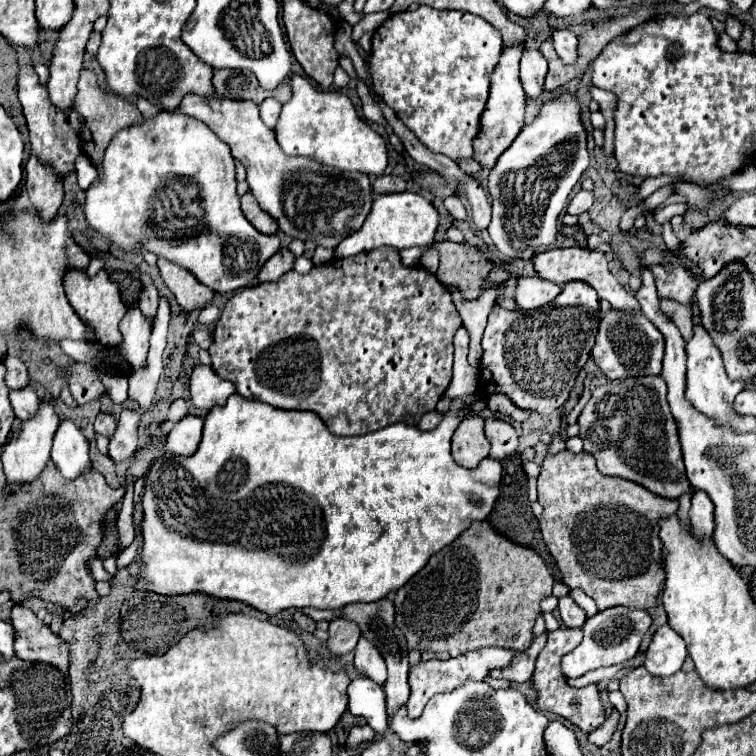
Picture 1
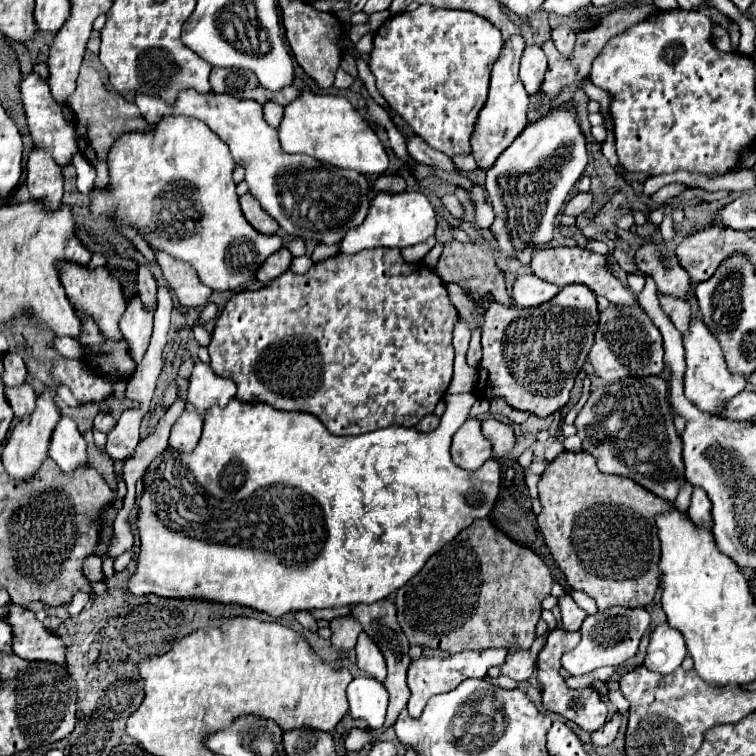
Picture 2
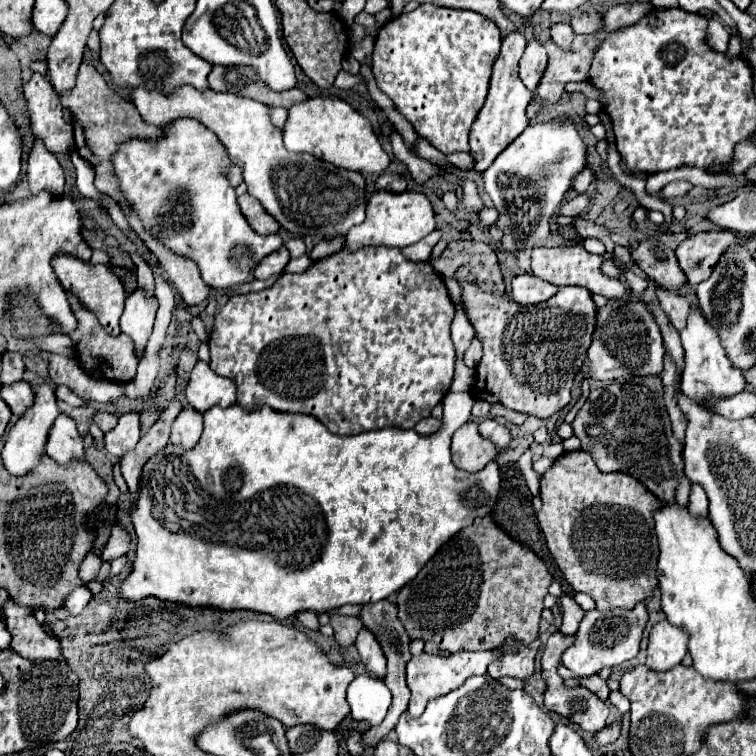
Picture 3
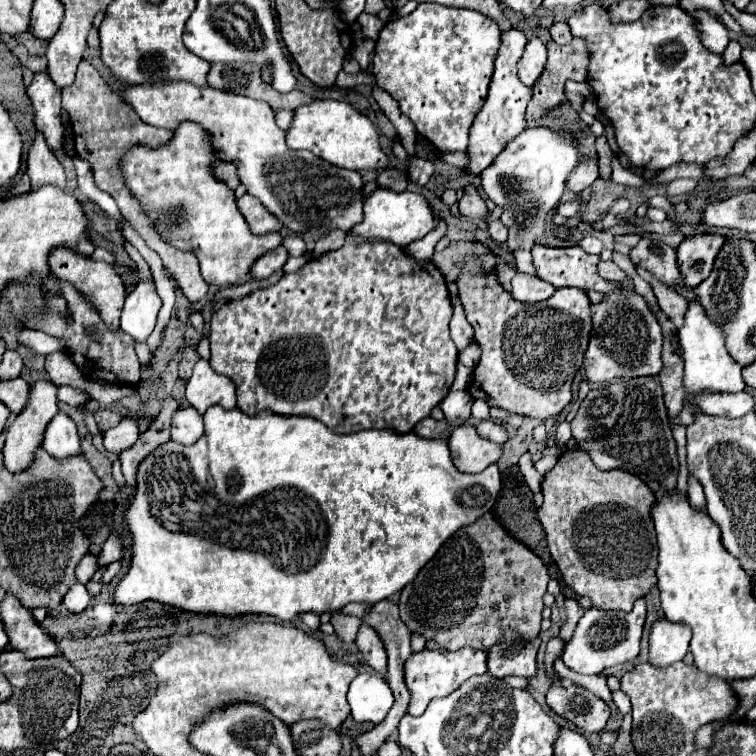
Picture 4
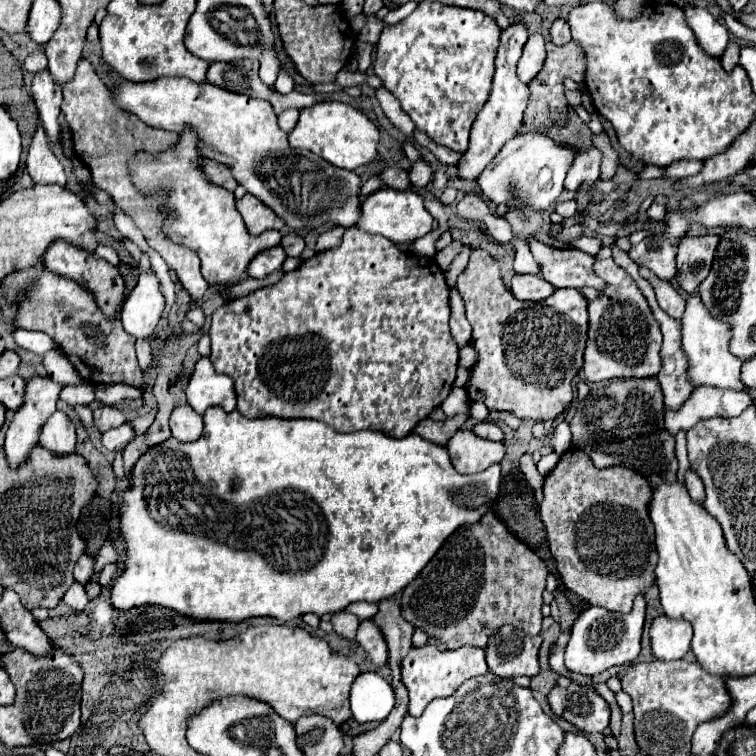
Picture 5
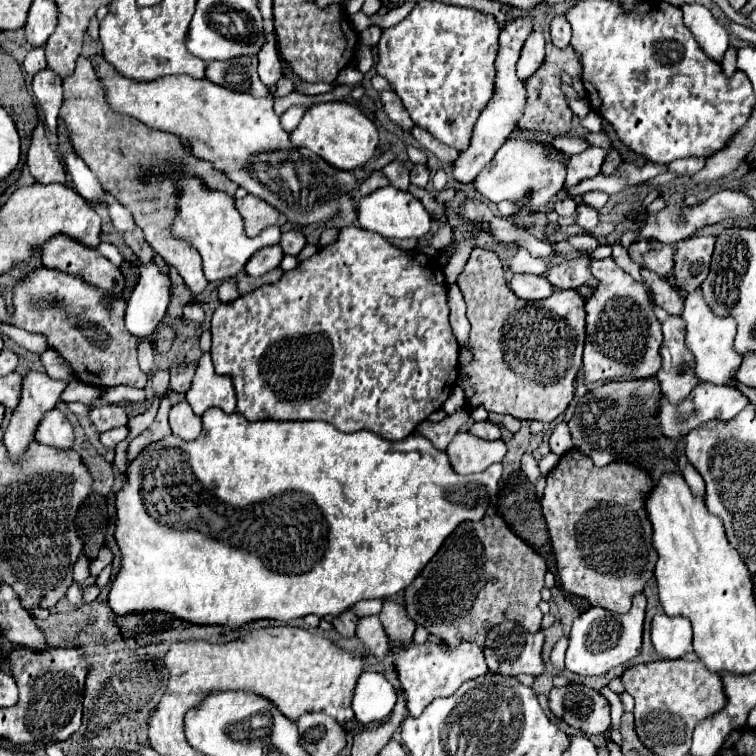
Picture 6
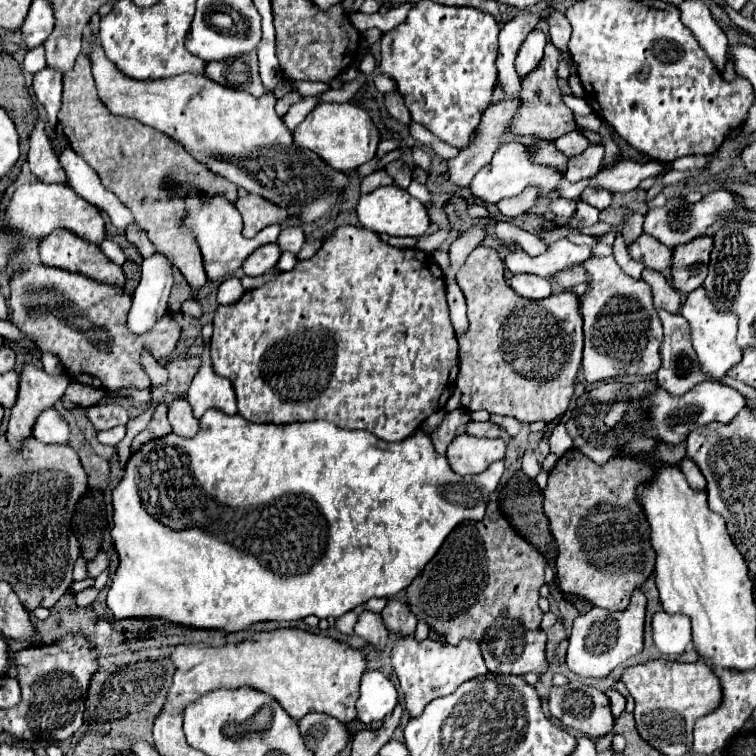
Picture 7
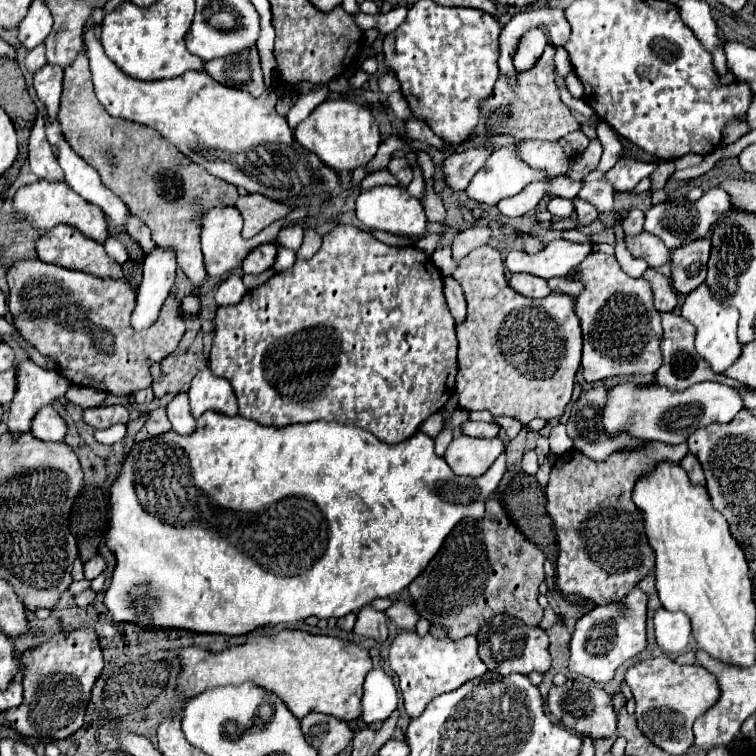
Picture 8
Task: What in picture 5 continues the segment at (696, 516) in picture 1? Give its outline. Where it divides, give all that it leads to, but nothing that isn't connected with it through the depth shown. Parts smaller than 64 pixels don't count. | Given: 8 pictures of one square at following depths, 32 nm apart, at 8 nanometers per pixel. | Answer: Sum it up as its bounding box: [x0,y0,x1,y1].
[686,470,704,504]

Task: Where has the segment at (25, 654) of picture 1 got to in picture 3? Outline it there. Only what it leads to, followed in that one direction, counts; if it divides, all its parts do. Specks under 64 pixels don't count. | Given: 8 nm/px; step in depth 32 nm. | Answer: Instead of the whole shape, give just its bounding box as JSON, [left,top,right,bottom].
[4,600,62,660]

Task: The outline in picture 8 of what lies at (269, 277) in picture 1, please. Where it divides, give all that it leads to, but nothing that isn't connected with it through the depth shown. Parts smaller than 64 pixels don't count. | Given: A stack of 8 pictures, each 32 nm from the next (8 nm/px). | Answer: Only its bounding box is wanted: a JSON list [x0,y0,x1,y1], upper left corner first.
[242,244,278,274]

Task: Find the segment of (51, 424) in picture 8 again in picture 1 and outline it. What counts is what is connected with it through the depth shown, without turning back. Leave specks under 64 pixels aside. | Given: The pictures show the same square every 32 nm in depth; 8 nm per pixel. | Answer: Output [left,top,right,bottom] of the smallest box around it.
[52,420,92,482]

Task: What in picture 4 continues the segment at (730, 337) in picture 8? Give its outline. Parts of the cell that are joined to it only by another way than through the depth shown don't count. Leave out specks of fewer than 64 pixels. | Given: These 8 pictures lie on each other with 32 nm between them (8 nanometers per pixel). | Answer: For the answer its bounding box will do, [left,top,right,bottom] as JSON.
[678,302,746,396]

